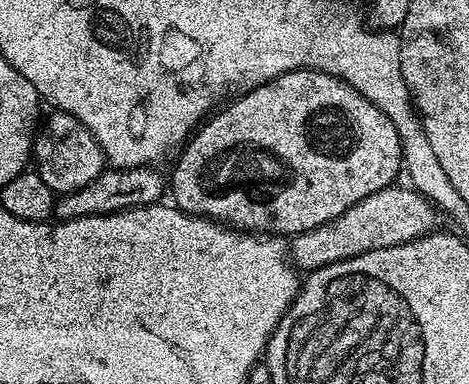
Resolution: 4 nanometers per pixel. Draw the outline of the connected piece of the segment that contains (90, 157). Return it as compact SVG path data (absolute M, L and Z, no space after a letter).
M54 112L51 115L46 123L43 121L37 127L32 162L40 180L44 180L44 184L48 184L48 188L52 188L55 195L61 196L84 188L84 184L92 184L92 180L96 180L96 176L102 174L107 160L92 132L88 132L88 128L80 124L76 116L61 112Z

